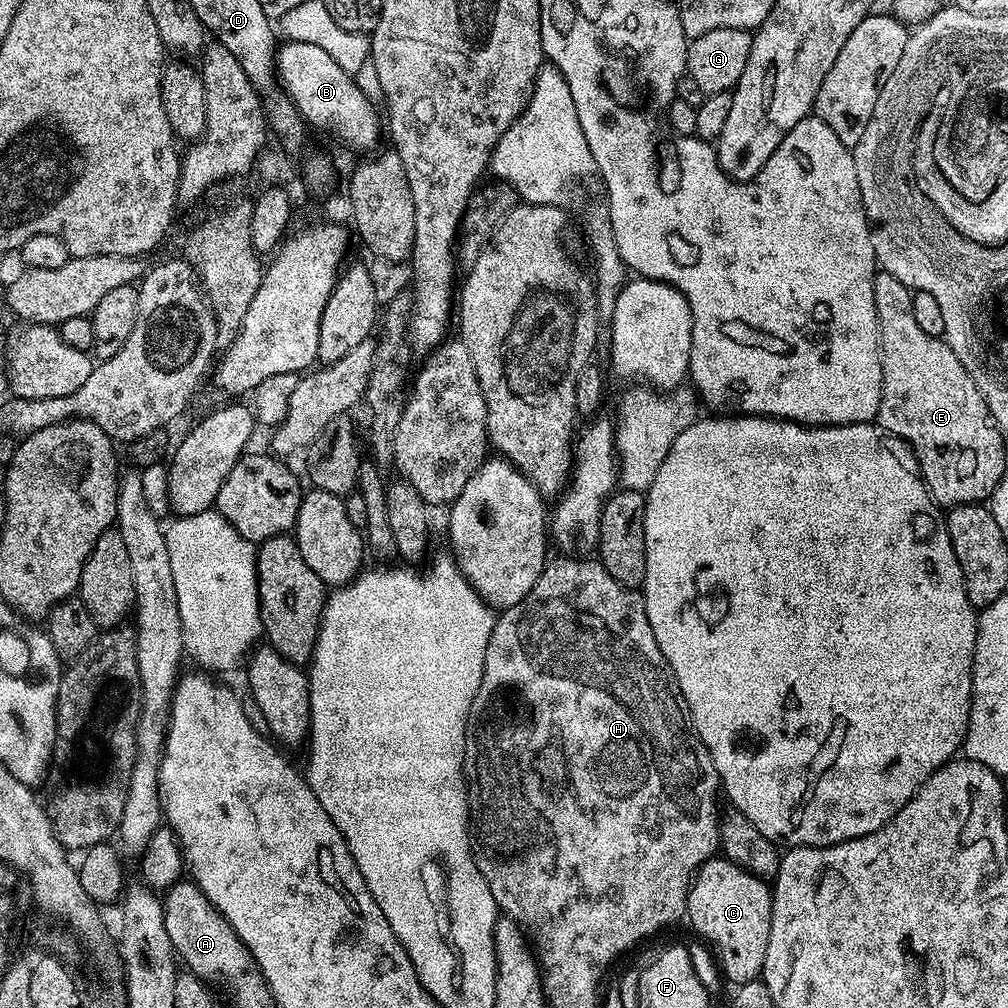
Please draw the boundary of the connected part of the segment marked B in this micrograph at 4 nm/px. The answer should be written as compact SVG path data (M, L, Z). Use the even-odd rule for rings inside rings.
M289 40L281 43L276 53L276 75L284 95L290 97L292 105L300 111L309 125L317 124L320 128L329 128L342 143L357 148L360 154L367 153L379 145L376 143L380 140L380 132L382 136L381 113L380 116L376 113L376 108L368 101L367 94L352 81L355 79L346 70L342 70L342 66L338 66L338 62L334 62L334 58L330 58L330 54L326 54L326 50L314 46L314 42Z

